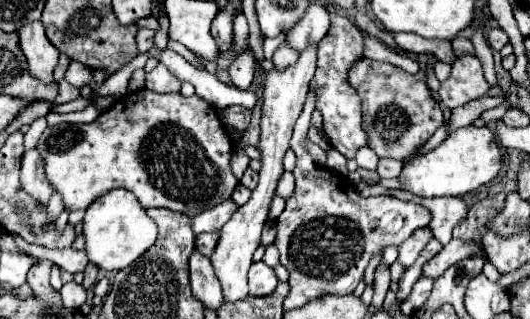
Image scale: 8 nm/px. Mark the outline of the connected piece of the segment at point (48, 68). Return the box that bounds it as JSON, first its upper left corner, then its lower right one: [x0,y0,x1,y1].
[17,21,59,83]

